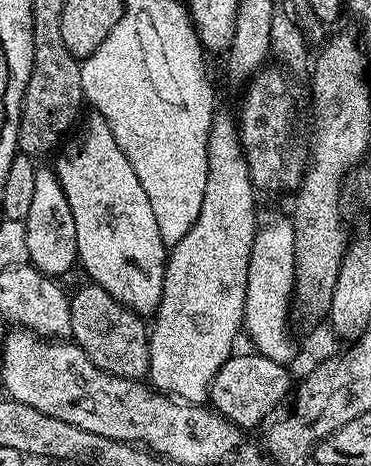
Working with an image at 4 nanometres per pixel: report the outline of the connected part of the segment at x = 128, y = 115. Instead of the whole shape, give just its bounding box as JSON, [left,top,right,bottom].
[80,16,218,246]

